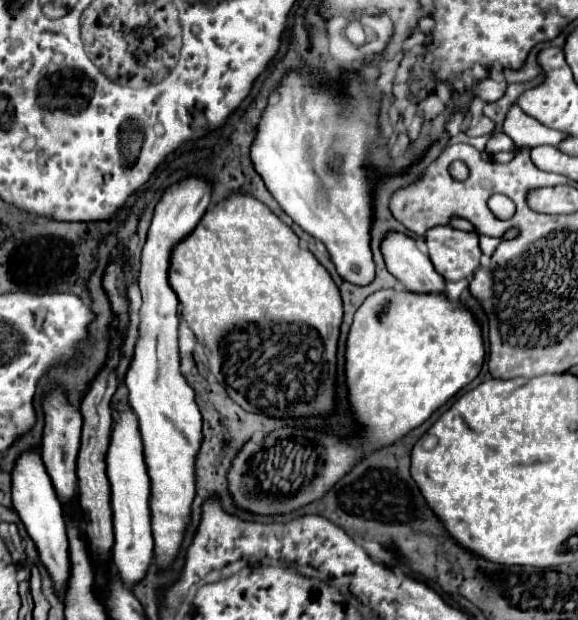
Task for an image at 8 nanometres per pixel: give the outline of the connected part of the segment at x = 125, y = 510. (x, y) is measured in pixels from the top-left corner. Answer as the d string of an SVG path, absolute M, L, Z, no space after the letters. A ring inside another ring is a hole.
M127 403L117 405L117 419L111 433L111 445L107 451L107 477L111 483L111 505L113 505L113 529L115 529L115 545L113 545L113 561L119 573L123 573L123 581L137 583L143 579L149 561L153 557L153 537L151 537L151 511L149 511L149 475L145 467L145 455L143 455L143 443L137 427L137 417L133 409Z

